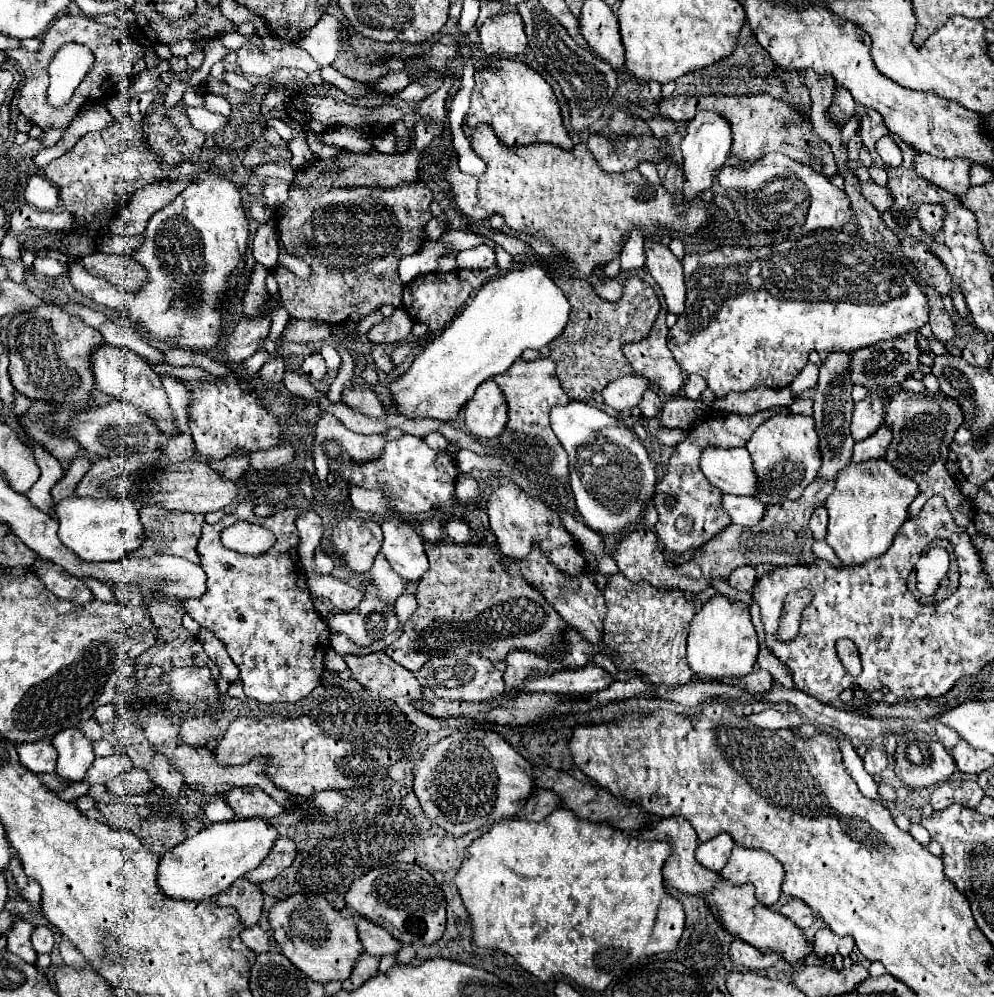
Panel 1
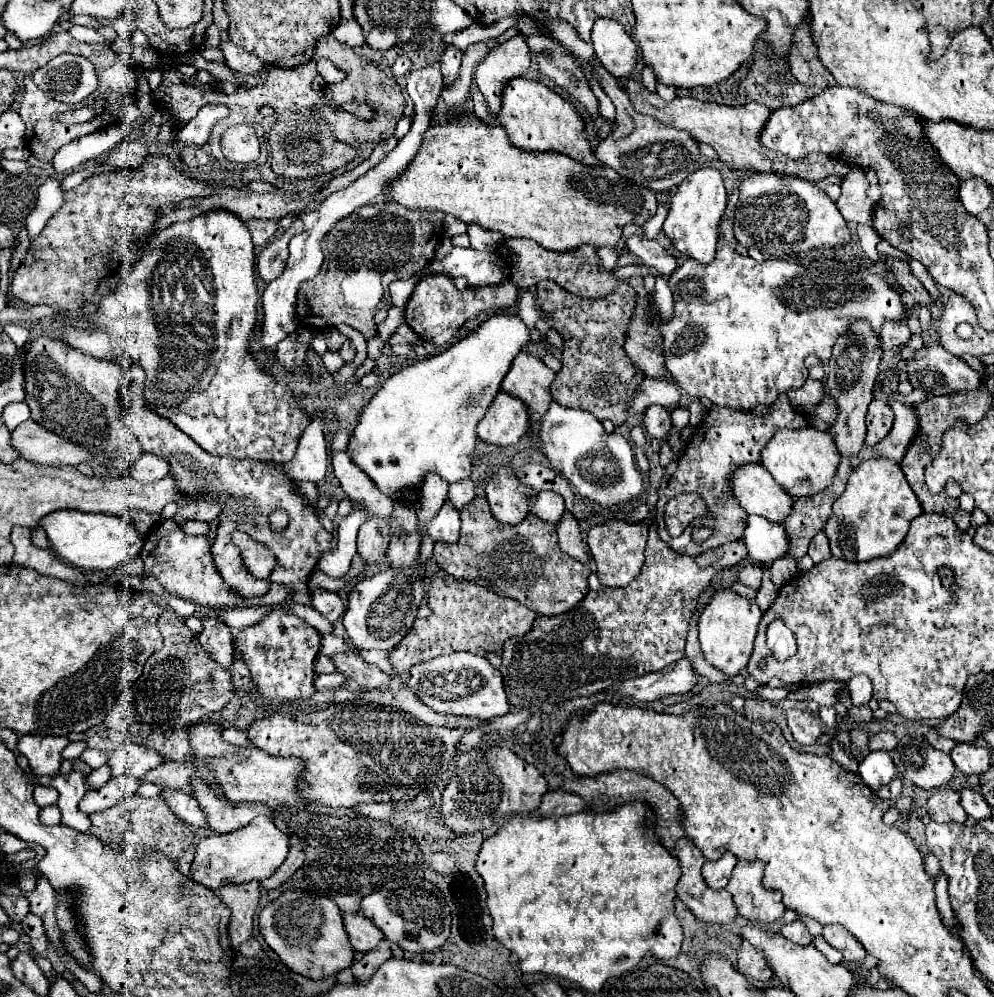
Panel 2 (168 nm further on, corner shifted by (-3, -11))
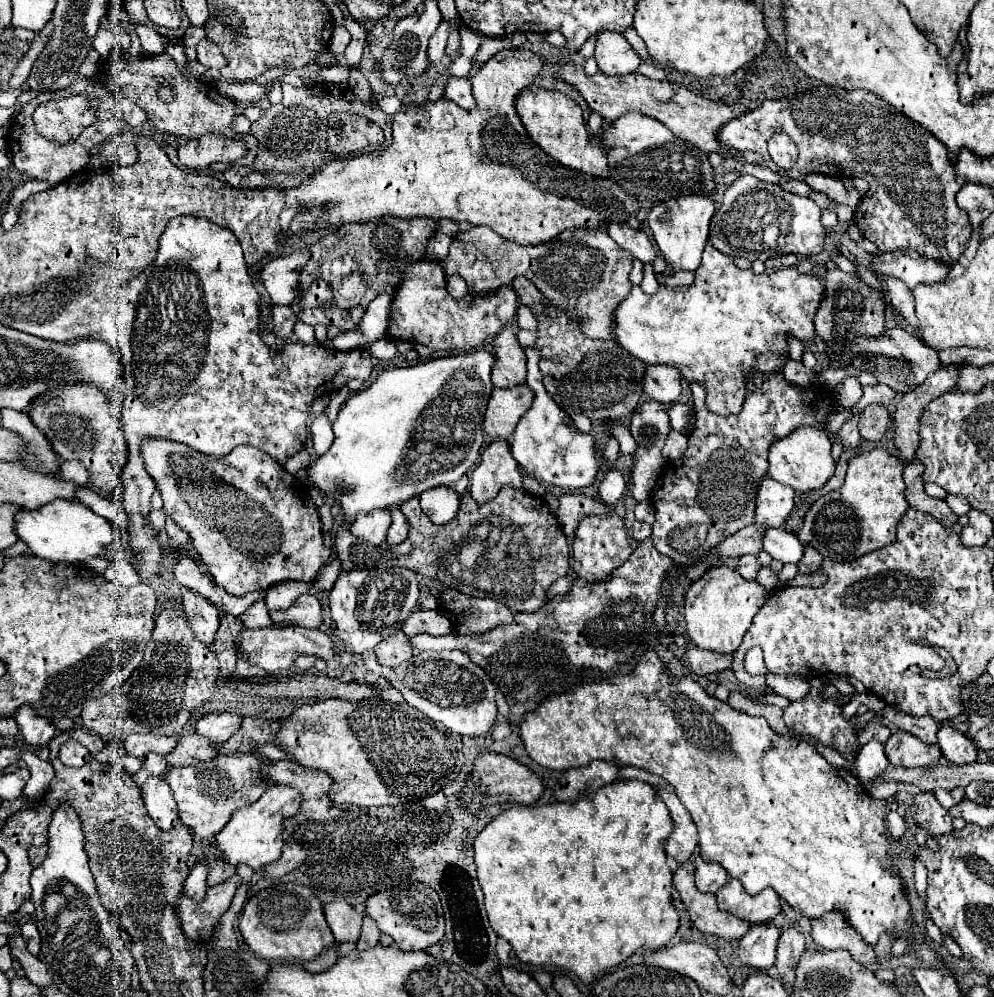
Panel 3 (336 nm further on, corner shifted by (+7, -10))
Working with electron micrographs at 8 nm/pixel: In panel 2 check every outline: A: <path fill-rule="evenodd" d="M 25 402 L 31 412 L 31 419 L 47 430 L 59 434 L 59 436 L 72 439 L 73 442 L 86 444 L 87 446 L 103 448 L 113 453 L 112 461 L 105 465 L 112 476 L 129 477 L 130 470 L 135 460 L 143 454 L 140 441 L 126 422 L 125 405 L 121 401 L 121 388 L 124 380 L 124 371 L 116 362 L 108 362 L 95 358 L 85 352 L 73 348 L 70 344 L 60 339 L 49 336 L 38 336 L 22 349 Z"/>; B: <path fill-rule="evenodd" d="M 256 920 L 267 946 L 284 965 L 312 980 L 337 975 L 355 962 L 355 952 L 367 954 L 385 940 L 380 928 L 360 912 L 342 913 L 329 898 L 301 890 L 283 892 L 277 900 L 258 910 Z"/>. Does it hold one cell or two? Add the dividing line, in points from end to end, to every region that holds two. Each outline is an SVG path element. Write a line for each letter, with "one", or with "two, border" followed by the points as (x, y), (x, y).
A: one
B: two, border (343, 913), (344, 928), (349, 942), (355, 951)

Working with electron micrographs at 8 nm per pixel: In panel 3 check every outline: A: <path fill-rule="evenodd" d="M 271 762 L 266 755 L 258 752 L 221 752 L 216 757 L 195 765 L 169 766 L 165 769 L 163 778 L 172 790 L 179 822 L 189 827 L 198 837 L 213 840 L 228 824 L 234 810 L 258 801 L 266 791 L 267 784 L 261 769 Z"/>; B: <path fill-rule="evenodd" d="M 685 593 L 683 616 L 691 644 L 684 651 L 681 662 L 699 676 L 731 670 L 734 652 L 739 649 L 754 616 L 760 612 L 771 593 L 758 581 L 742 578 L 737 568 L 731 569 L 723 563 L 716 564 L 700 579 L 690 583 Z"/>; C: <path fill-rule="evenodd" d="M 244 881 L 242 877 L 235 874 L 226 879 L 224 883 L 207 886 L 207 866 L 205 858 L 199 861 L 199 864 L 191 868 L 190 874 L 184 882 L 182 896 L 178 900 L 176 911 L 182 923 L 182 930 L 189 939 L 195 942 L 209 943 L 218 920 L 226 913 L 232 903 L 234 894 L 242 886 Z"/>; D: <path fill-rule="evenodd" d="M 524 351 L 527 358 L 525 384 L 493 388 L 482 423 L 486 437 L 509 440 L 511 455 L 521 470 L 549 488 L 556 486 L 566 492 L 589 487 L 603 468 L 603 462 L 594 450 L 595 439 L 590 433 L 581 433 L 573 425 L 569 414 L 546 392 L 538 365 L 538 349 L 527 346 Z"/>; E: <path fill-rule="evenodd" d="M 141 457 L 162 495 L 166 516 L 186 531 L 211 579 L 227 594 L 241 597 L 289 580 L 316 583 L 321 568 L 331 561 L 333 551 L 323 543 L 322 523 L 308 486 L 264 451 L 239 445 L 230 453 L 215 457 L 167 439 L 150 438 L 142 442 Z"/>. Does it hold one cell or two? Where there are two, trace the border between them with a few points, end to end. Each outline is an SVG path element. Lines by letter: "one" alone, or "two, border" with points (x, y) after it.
A: one
B: two, border (691, 644), (696, 644), (707, 650), (732, 654)
C: two, border (207, 886), (204, 897), (200, 901), (195, 901), (186, 894), (182, 894)
D: two, border (525, 384), (533, 392), (533, 400), (529, 408), (517, 420), (510, 440)
E: one

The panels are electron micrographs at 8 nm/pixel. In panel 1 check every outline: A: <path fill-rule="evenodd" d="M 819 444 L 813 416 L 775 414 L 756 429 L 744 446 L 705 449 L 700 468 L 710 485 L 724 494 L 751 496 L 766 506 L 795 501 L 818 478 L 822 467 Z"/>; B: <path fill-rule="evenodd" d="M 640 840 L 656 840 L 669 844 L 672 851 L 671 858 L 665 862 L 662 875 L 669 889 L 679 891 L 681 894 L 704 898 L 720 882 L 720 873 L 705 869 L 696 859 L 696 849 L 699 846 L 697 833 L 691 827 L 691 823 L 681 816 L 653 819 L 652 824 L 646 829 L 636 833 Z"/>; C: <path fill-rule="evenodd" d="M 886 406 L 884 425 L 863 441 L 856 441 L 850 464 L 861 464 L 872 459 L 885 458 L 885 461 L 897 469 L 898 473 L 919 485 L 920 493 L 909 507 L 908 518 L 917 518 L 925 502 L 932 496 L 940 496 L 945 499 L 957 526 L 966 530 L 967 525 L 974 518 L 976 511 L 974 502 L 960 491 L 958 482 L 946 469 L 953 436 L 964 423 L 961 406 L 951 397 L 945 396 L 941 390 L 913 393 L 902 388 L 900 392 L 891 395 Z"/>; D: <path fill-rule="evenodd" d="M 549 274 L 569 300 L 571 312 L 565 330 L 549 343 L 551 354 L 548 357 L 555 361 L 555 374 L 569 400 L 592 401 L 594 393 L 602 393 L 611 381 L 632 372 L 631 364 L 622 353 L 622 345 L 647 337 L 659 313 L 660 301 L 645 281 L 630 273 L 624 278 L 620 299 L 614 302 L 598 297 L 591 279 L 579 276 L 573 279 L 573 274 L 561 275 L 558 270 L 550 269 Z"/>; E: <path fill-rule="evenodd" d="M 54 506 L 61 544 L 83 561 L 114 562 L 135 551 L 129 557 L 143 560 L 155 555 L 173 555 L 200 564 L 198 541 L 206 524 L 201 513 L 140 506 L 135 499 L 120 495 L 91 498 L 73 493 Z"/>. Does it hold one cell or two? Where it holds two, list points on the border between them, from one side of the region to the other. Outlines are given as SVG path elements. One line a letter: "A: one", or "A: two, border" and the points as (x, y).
A: two, border (743, 446), (747, 449), (752, 460), (753, 473), (757, 479), (756, 491), (758, 497)
B: one
C: two, border (884, 424), (886, 423), (889, 426), (892, 433), (892, 439), (885, 449), (884, 457)
D: one
E: two, border (140, 506), (138, 508), (138, 515), (143, 528), (143, 539), (139, 547), (134, 550)

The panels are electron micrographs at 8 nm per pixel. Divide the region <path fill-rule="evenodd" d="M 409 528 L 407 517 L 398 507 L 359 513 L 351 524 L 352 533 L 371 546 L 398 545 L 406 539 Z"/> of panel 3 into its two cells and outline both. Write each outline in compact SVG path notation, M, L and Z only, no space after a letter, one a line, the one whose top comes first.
M391 508L392 524L388 528L386 543L390 546L398 545L404 541L409 533L409 522L400 508Z
M391 508L374 509L359 513L351 524L352 533L371 546L386 543L388 528L392 524Z

